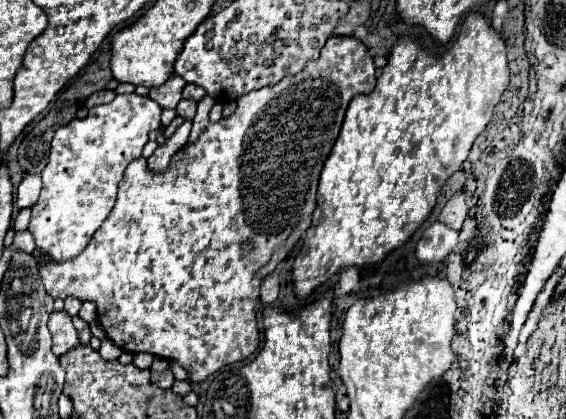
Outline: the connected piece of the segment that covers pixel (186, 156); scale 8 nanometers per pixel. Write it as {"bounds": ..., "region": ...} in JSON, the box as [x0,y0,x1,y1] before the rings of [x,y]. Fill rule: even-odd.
{"bounds":[40,36,376,382],"region":[[[330,36],[326,46],[322,48],[318,60],[310,60],[306,64],[306,68],[302,68],[302,72],[298,72],[294,76],[286,76],[274,86],[266,86],[262,90],[254,90],[250,94],[240,96],[236,112],[228,118],[208,124],[208,128],[198,136],[196,142],[186,144],[184,148],[180,148],[172,156],[170,166],[164,172],[150,172],[146,166],[148,164],[146,158],[136,158],[132,164],[128,164],[124,178],[120,182],[120,188],[118,188],[116,206],[110,212],[110,216],[104,220],[104,224],[98,228],[98,232],[94,234],[90,244],[84,248],[84,252],[80,252],[76,258],[70,258],[66,262],[48,262],[48,264],[40,266],[40,280],[46,288],[46,292],[54,300],[56,298],[64,300],[68,296],[74,296],[82,302],[94,300],[98,306],[98,322],[102,324],[106,336],[114,342],[114,346],[118,346],[130,354],[148,352],[158,358],[174,360],[190,372],[192,382],[206,380],[208,376],[212,376],[216,370],[220,370],[222,366],[226,366],[230,362],[246,360],[260,346],[260,334],[258,334],[258,324],[256,324],[256,312],[260,308],[260,288],[254,288],[252,280],[254,280],[256,272],[264,264],[268,264],[276,246],[286,242],[286,238],[292,234],[292,230],[302,220],[312,216],[312,212],[316,208],[316,188],[318,188],[320,172],[322,172],[326,158],[330,156],[330,150],[332,150],[336,138],[338,138],[346,108],[354,96],[370,94],[374,90],[374,86],[376,86],[376,66],[374,66],[372,56],[368,54],[366,44],[356,40],[354,36]],[[298,134],[308,134],[308,136],[298,140],[296,138]],[[246,242],[250,242],[254,246],[250,252],[244,250]]]}

